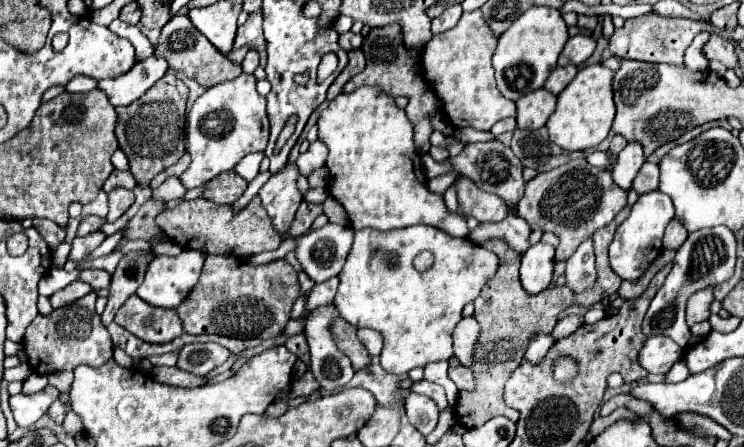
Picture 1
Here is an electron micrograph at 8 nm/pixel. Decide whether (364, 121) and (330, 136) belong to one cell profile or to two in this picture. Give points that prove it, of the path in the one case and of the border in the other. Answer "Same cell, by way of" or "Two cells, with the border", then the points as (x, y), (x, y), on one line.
Same cell, by way of (347, 129)

